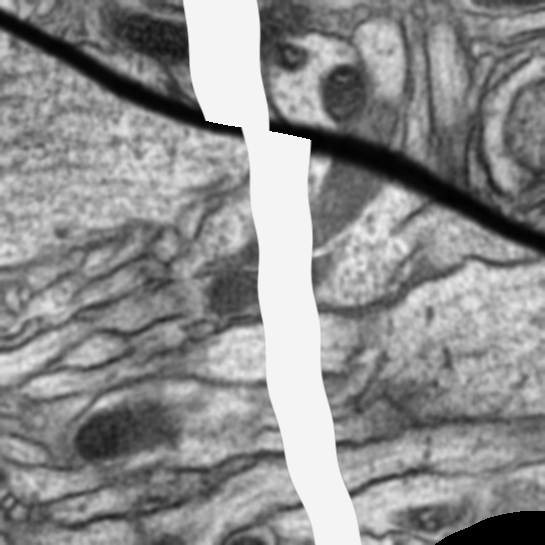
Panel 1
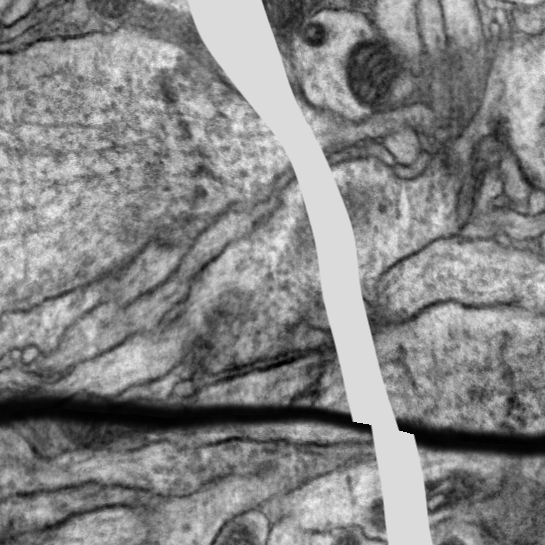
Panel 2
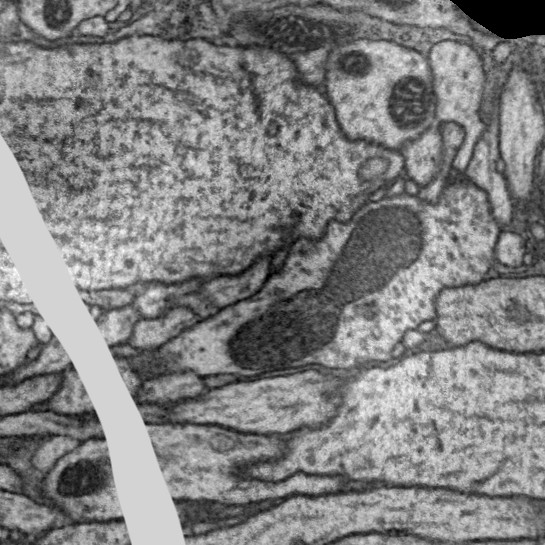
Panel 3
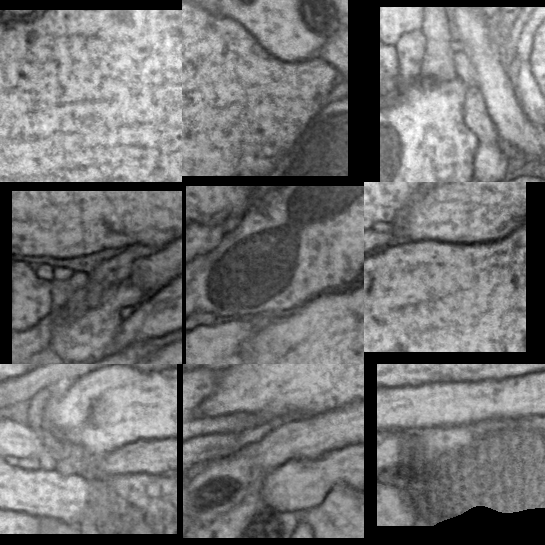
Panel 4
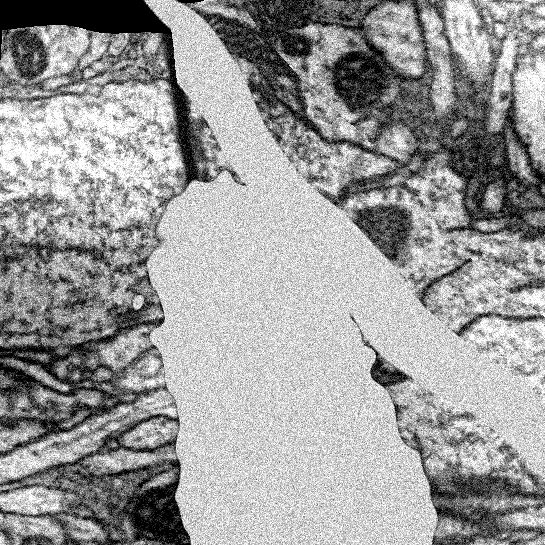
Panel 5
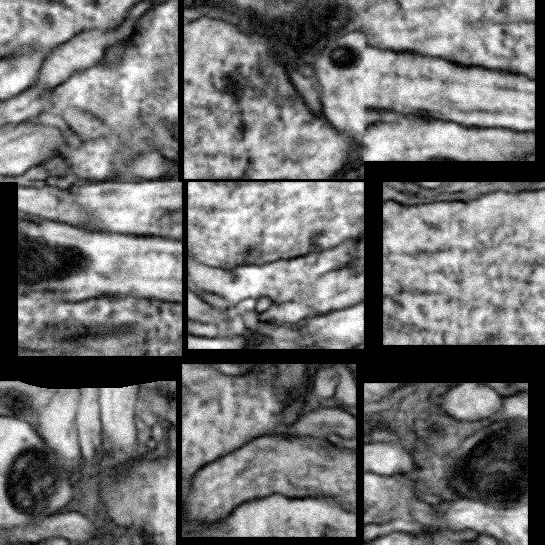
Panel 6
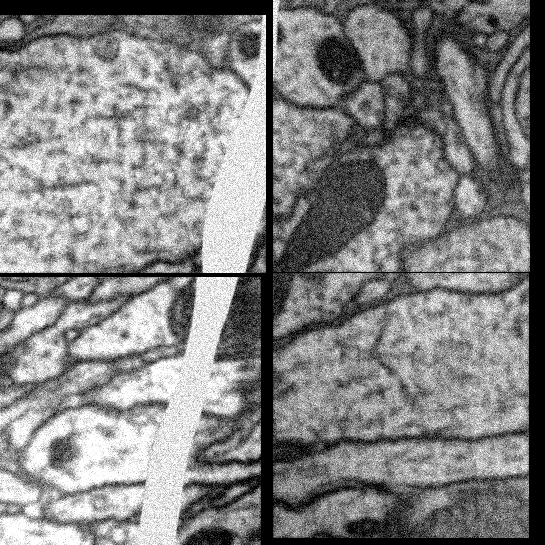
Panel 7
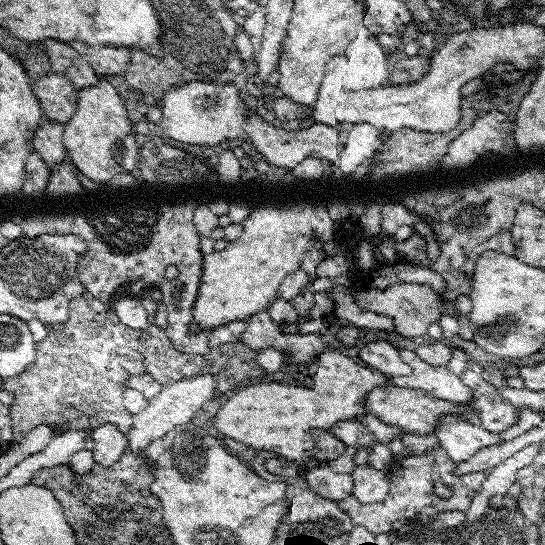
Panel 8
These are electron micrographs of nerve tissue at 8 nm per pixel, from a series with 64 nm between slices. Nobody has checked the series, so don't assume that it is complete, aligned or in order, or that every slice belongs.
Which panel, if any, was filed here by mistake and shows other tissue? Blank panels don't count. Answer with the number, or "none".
8

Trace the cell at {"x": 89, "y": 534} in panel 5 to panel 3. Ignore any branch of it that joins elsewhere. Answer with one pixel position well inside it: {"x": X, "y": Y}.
{"x": 0, "y": 476}

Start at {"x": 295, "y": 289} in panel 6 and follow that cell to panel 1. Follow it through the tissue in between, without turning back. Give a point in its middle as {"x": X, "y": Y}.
{"x": 44, "y": 274}

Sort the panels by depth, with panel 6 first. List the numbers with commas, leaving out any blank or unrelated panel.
6, 2, 5, 1, 3, 7, 4

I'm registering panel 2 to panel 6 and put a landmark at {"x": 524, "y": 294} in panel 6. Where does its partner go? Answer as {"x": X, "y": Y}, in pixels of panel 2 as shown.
{"x": 83, "y": 138}

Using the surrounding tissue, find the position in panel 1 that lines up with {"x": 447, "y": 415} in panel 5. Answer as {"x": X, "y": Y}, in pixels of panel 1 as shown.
{"x": 473, "y": 323}

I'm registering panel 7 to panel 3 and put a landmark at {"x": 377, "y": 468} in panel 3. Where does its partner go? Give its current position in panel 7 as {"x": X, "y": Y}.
{"x": 346, "y": 425}

